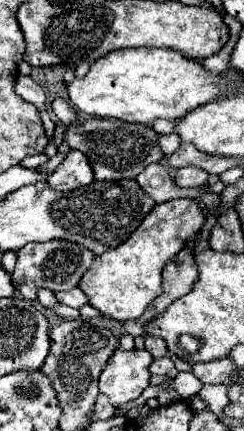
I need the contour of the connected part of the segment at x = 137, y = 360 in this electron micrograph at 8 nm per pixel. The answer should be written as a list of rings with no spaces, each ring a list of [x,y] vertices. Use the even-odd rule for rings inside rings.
[[[118,349],[110,357],[108,365],[104,367],[104,373],[100,375],[100,383],[98,383],[100,393],[104,393],[114,407],[134,401],[150,385],[150,363],[152,363],[152,355],[148,351],[140,351],[140,349],[124,351],[124,349]]]

